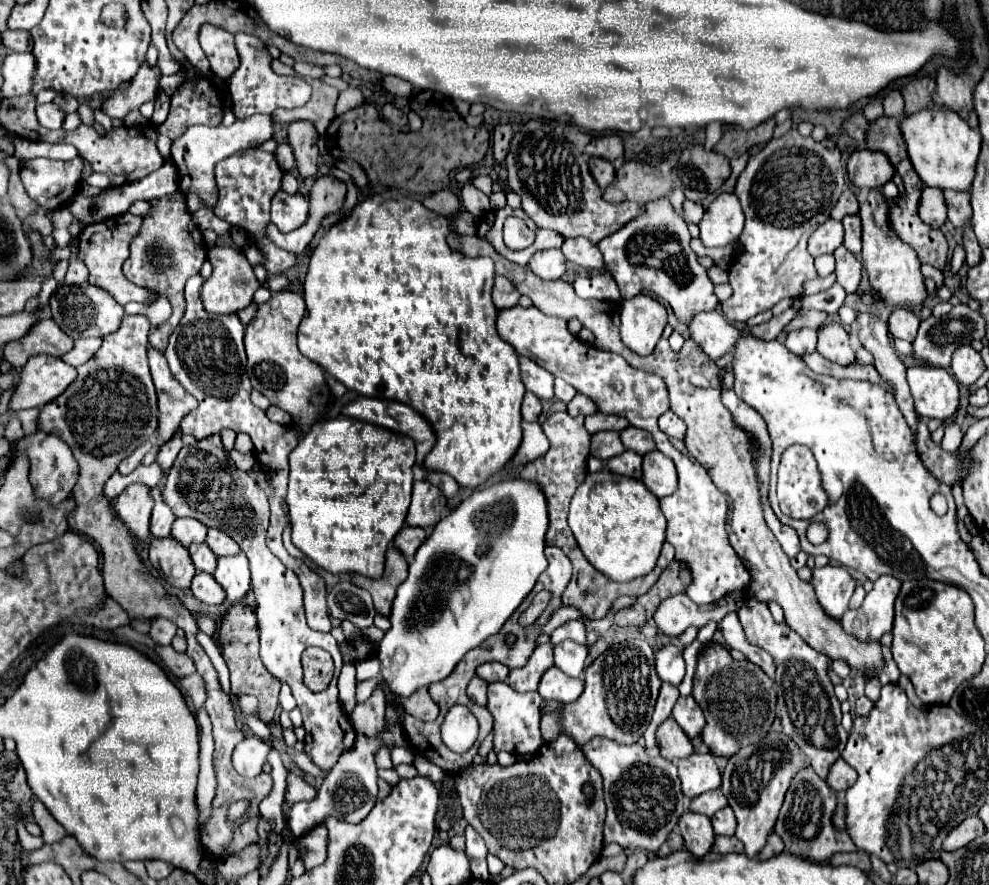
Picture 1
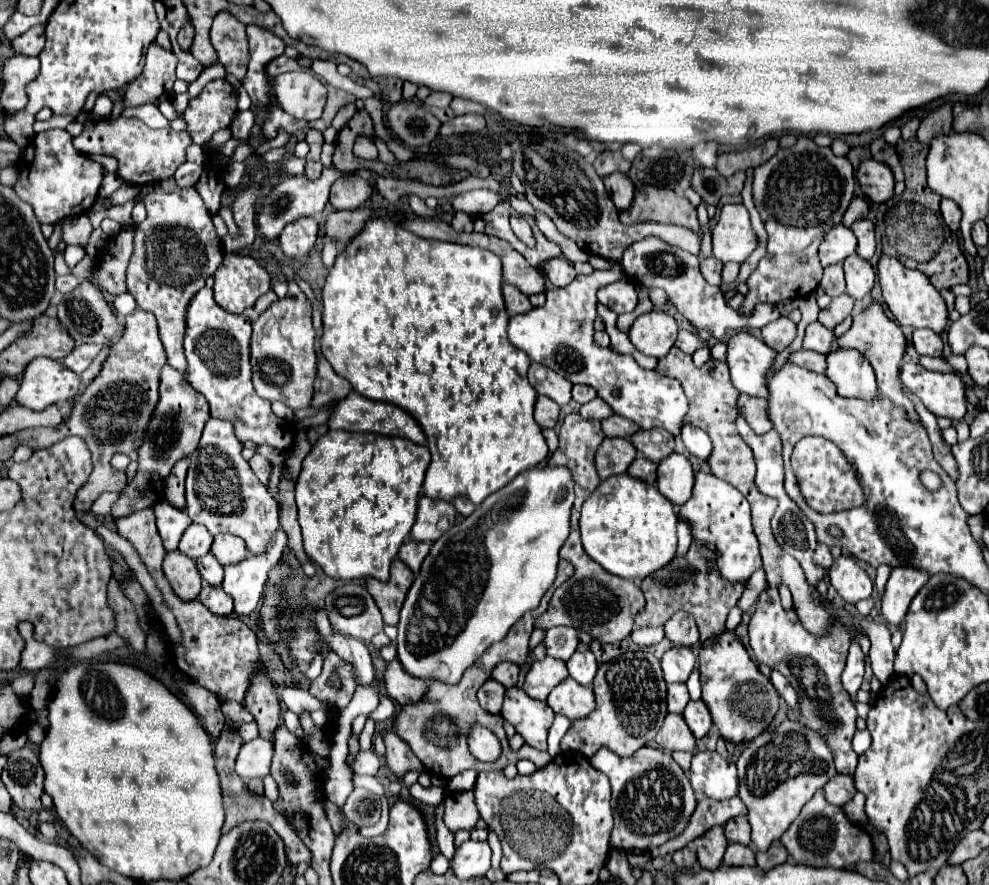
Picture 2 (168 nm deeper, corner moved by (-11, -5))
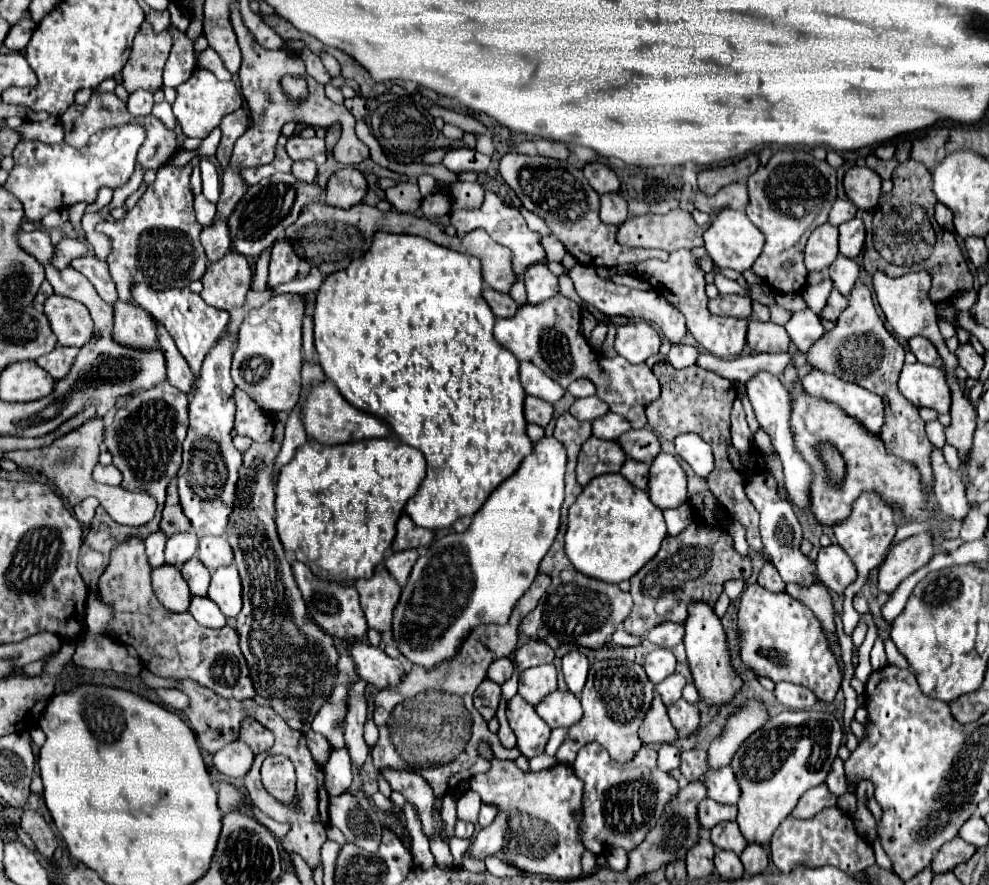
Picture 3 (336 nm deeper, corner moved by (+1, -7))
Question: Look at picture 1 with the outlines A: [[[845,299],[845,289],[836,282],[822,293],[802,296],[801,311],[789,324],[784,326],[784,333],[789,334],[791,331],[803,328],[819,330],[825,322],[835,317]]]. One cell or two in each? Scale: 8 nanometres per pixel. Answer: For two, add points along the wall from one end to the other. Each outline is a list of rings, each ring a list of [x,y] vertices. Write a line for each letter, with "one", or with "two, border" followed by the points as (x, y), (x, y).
A: two, border (801, 310), (818, 309), (824, 311), (830, 317)

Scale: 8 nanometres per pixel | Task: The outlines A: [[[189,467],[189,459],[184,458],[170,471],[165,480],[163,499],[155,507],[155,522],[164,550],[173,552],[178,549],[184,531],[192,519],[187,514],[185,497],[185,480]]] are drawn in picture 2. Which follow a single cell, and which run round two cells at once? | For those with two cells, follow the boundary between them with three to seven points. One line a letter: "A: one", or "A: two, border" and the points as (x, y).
A: two, border (164, 498), (175, 508), (185, 510)

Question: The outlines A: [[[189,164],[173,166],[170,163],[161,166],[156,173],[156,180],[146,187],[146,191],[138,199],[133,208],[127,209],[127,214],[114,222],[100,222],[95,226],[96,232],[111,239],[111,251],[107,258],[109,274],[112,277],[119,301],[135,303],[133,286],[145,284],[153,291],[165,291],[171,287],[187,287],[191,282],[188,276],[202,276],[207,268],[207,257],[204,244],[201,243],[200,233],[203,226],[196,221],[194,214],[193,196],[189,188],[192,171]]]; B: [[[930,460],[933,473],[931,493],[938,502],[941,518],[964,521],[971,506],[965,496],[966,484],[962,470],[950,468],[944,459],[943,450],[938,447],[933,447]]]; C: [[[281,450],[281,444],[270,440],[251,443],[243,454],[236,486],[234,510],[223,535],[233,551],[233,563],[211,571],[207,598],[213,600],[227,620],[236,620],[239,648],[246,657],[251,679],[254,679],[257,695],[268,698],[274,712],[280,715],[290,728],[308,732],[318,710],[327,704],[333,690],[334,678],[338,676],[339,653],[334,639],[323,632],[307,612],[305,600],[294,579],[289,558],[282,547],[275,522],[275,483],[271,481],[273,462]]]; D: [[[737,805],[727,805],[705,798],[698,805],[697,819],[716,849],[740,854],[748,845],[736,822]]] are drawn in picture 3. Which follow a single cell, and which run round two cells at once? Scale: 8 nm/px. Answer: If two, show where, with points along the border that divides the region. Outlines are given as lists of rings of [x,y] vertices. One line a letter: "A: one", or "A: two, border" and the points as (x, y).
A: one
B: one
C: two, border (233, 562), (241, 583), (242, 600), (236, 619)
D: two, border (735, 821), (719, 821), (706, 832)

